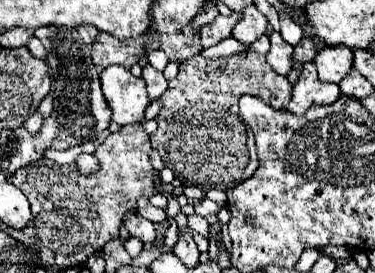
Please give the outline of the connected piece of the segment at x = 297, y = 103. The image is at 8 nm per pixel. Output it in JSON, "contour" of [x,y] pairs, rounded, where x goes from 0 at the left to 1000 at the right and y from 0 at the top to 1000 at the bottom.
{"contour":[[[813,227],[797,300],[781,315],[781,359],[760,403],[781,418],[808,418],[829,381],[883,381],[909,352],[904,315],[861,300],[845,278],[840,227]]]}

